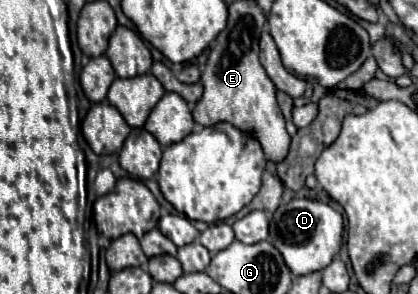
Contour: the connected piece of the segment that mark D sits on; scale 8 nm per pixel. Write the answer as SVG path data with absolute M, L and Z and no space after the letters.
M298 198L288 204L282 204L272 214L268 242L272 242L280 250L292 274L302 276L302 274L322 270L332 262L332 258L340 252L342 232L344 232L344 224L340 212L336 212L324 202Z

